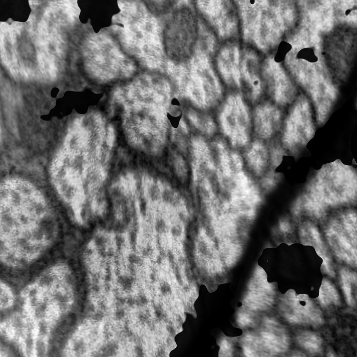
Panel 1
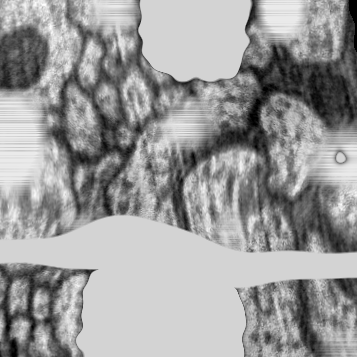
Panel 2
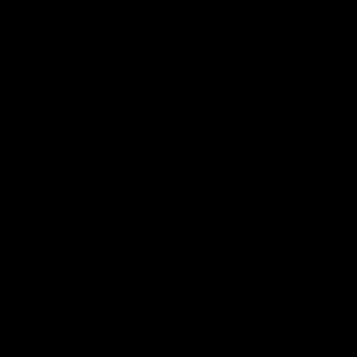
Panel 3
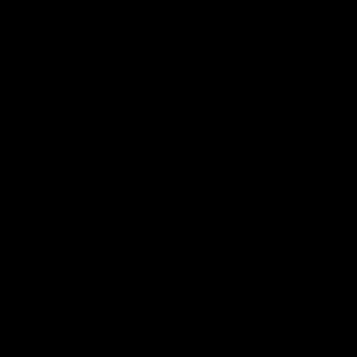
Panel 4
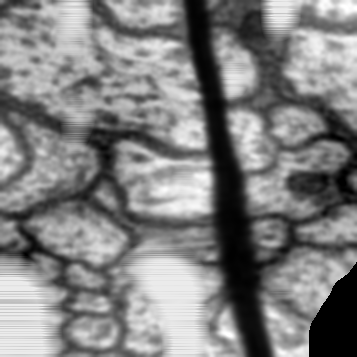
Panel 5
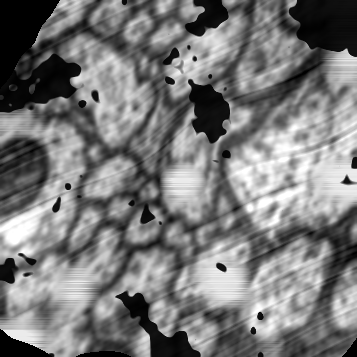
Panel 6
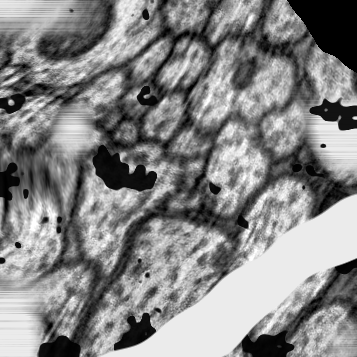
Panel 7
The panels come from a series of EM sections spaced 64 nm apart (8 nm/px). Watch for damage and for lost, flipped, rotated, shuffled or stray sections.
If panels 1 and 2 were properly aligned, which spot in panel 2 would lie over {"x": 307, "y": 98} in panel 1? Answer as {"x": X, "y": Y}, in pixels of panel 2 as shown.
{"x": 67, "y": 85}

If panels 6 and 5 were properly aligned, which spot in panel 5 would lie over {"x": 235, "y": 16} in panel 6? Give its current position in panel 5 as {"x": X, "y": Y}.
{"x": 35, "y": 225}

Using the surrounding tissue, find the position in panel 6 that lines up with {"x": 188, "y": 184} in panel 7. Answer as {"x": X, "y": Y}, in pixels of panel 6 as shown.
{"x": 214, "y": 223}

